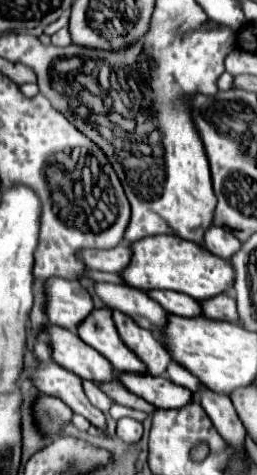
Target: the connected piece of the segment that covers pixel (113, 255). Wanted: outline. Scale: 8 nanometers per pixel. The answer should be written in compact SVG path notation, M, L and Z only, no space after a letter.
M127 243L107 249L107 251L83 251L83 259L89 269L109 271L109 273L121 273L129 265L131 255L133 251Z

